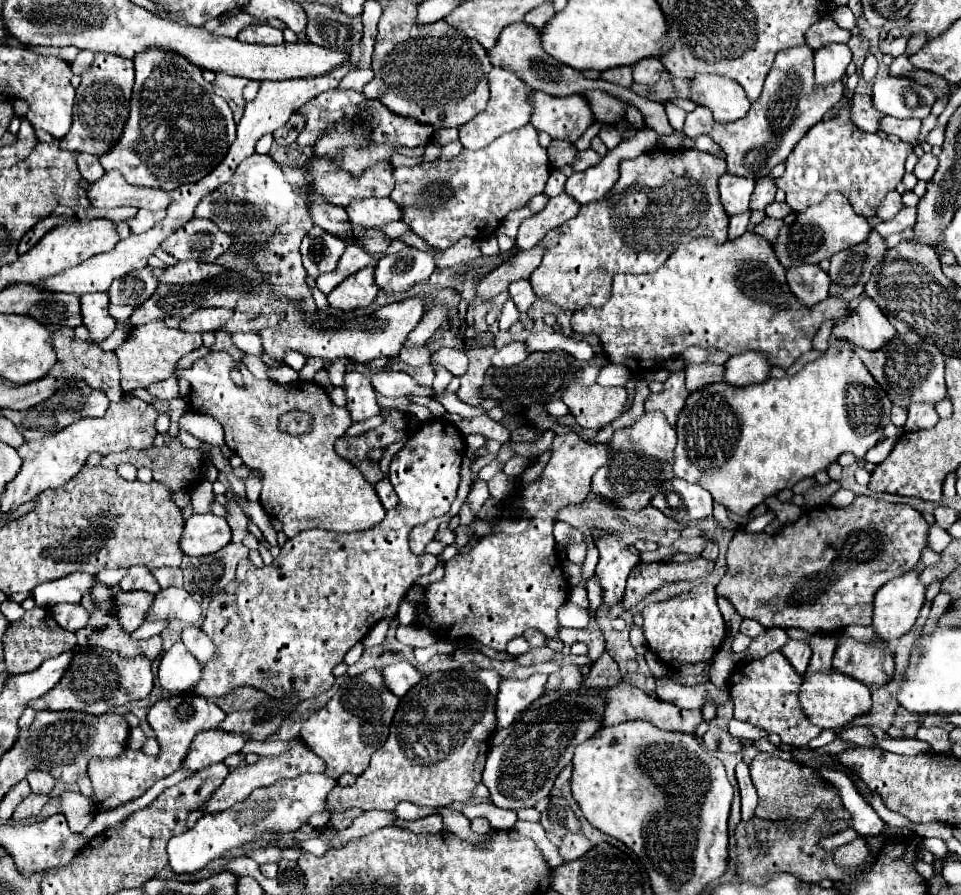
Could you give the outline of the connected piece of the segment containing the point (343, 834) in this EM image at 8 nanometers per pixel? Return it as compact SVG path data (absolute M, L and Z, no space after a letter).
M367 811L367 813L361 813L347 829L337 831L337 835L329 843L329 849L343 847L343 845L347 845L353 839L365 837L365 835L369 835L369 833L381 829L381 827L387 827L395 819L397 817L393 813L383 813L383 811Z

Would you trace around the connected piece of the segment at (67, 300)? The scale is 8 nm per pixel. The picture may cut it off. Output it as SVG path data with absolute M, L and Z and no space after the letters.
M53 293L49 299L33 305L29 317L43 323L49 331L57 331L61 327L77 327L81 325L79 295Z

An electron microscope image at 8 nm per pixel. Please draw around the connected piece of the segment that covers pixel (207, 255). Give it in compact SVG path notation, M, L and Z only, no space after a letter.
M191 219L175 231L165 243L163 251L179 261L213 263L231 245L231 235L225 235L209 219Z

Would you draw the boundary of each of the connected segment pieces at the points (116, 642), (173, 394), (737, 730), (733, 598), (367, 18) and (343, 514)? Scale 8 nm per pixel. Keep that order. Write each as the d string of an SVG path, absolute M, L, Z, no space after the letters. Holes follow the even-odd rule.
M109 601L101 603L91 613L89 625L83 631L77 631L75 635L79 639L79 645L103 647L119 653L121 657L145 655L147 659L155 661L161 653L161 637L151 637L147 641L131 641L131 637L119 627Z
M171 376L169 379L159 383L153 383L147 387L147 391L154 397L172 400L180 396L178 377Z
M733 721L733 737L739 739L749 739L749 741L759 741L759 739L767 739L767 731L747 723L747 721Z
M855 497L855 501L849 507L831 507L831 505L823 505L817 507L809 513L803 513L799 517L799 521L795 525L787 525L783 531L775 533L775 535L767 535L767 533L745 533L745 531L737 531L729 543L727 549L727 573L725 577L717 583L715 593L717 597L725 597L731 601L731 605L735 607L735 611L745 617L745 619L755 619L765 627L781 627L781 629L789 629L789 627L799 627L805 629L809 635L815 635L819 631L825 633L835 633L835 631L843 631L849 625L871 625L871 615L873 615L873 595L877 593L879 587L883 587L887 581L903 575L905 571L909 571L911 567L915 567L919 563L921 551L927 545L927 533L929 533L929 525L923 519L923 515L907 505L895 505L895 503L887 503L887 501L879 501L873 497Z
M367 1L363 5L363 13L361 13L364 27L361 39L363 61L361 61L361 65L365 65L365 67L371 65L371 53L373 53L373 45L375 45L375 39L378 33L379 15L381 15L381 7L379 7L377 1Z
M209 351L205 357L197 359L189 369L181 369L179 377L191 383L191 409L211 415L217 419L225 429L225 443L227 447L237 453L245 465L255 467L263 473L263 491L261 491L261 505L269 517L275 517L283 523L283 533L291 539L305 529L323 527L331 531L367 531L383 521L385 509L375 493L375 487L351 467L345 459L335 455L335 439L339 433L345 433L351 427L351 417L347 415L345 407L335 407L327 395L327 391L313 381L295 381L281 385L277 381L261 381L257 379L243 363L231 359L229 353L223 351ZM237 367L243 375L241 387L233 383L231 369ZM289 411L303 411L313 417L311 429L303 435L291 435L279 429L279 417Z

